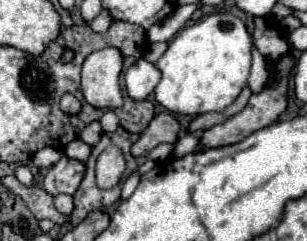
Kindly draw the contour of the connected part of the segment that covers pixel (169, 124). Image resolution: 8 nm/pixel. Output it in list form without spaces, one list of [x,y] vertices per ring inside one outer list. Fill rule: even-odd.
[[[159,113],[153,117],[149,127],[141,133],[139,141],[133,145],[133,157],[147,155],[159,143],[175,143],[179,137],[179,123],[171,113]]]

